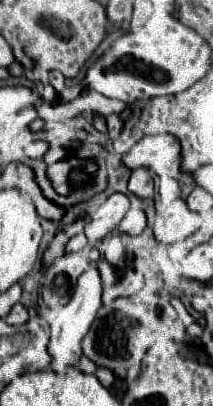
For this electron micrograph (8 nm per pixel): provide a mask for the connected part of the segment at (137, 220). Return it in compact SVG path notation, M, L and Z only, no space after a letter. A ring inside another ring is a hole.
M130 209L128 215L122 219L122 223L118 225L120 233L128 235L138 235L142 233L144 227L146 227L146 213L142 209Z

